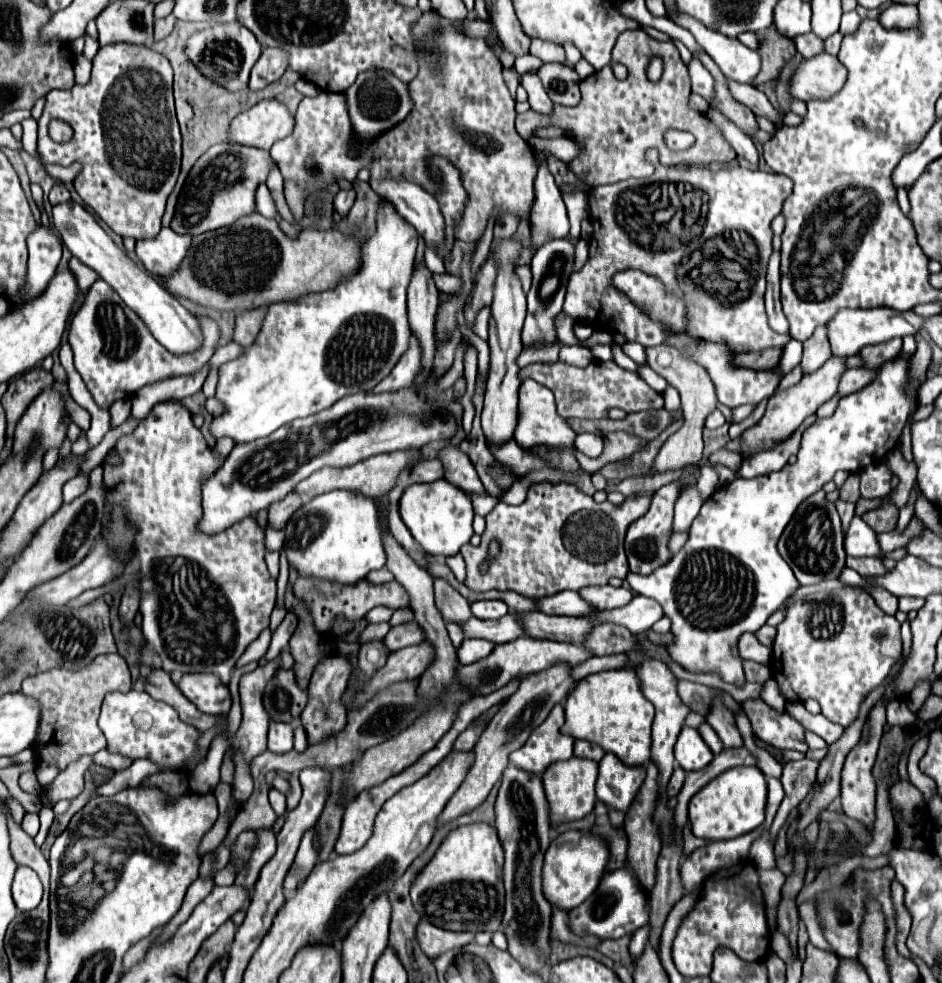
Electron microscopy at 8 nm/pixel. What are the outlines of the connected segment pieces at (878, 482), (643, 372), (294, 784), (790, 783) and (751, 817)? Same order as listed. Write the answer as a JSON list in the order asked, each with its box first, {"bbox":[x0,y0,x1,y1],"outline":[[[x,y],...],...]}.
[{"bbox":[859,464,891,498],"outline":[[[871,464],[859,472],[863,498],[885,498],[891,490],[891,470],[885,464]]]},{"bbox":[638,364,667,394],"outline":[[[647,364],[639,365],[638,373],[655,391],[661,394],[666,390],[667,381],[654,372]]]},{"bbox":[287,774,301,810],"outline":[[[289,774],[287,782],[291,786],[289,792],[287,792],[287,810],[293,810],[299,804],[299,798],[301,798],[301,784],[299,784],[297,774]]]},{"bbox":[771,760,819,838],"outline":[[[799,760],[799,762],[789,762],[783,768],[783,776],[781,776],[781,784],[785,788],[785,798],[777,810],[775,822],[771,826],[771,836],[775,838],[779,828],[783,826],[783,822],[787,820],[789,812],[799,806],[799,802],[809,794],[809,790],[815,784],[815,774],[817,774],[819,762],[815,760]]]},{"bbox":[689,766,767,840],"outline":[[[757,766],[731,768],[705,784],[689,804],[689,822],[693,834],[705,840],[729,840],[747,834],[763,824],[763,806],[767,804],[767,782]]]}]

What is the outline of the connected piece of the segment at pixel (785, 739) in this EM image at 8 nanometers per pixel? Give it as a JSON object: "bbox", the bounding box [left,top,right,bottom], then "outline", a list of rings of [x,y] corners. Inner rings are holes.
{"bbox":[741,698,807,754],"outline":[[[761,698],[745,700],[741,706],[751,720],[751,728],[757,738],[775,748],[799,750],[803,754],[807,752],[805,728],[789,712],[777,712]]]}

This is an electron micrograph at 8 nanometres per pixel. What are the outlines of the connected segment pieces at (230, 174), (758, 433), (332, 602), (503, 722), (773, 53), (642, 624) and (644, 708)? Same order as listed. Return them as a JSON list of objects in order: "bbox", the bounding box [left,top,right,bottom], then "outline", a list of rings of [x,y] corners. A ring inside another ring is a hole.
[{"bbox":[171,142,277,236],"outline":[[[229,142],[215,144],[207,154],[203,154],[197,160],[195,168],[189,172],[189,178],[185,180],[185,186],[181,190],[181,196],[179,196],[179,204],[177,204],[171,228],[177,234],[195,236],[195,234],[203,234],[207,230],[217,230],[221,226],[229,226],[235,220],[239,220],[241,216],[249,216],[251,212],[255,212],[257,186],[267,180],[273,166],[277,166],[277,164],[275,164],[275,160],[271,160],[269,152],[263,152],[259,148],[245,148],[241,144],[229,144]]]},{"bbox":[743,356,845,452],"outline":[[[831,356],[819,370],[811,372],[811,374],[803,374],[803,378],[787,388],[787,390],[779,390],[777,394],[773,394],[767,402],[767,410],[765,410],[765,416],[759,420],[759,424],[755,424],[753,428],[749,428],[747,432],[743,432],[743,444],[747,448],[751,448],[753,452],[759,452],[769,440],[777,440],[777,442],[783,442],[787,440],[789,436],[793,436],[793,432],[801,426],[801,422],[815,414],[817,408],[827,402],[835,392],[837,392],[837,384],[839,384],[839,378],[841,374],[845,372],[845,358],[839,358],[839,356]]]},{"bbox":[293,576,409,632],"outline":[[[303,576],[293,584],[295,596],[305,600],[311,608],[311,616],[315,620],[315,626],[319,632],[327,632],[331,626],[331,620],[335,616],[345,616],[349,620],[363,618],[371,608],[375,606],[389,606],[393,610],[403,608],[403,604],[409,604],[407,590],[397,582],[385,582],[385,584],[371,584],[367,578],[359,580],[359,584],[351,584],[351,588],[339,588],[337,584],[311,584],[311,580],[303,580]]]},{"bbox":[439,664,575,826],"outline":[[[555,664],[555,668],[547,668],[547,672],[537,672],[531,676],[525,676],[517,688],[515,694],[511,694],[505,704],[499,708],[499,712],[491,718],[487,730],[481,734],[479,742],[475,744],[473,752],[475,752],[475,764],[469,770],[469,774],[465,776],[463,784],[459,786],[459,790],[451,796],[451,800],[447,802],[443,814],[439,816],[439,826],[447,824],[449,820],[471,812],[475,806],[479,806],[491,792],[493,784],[501,778],[503,770],[509,764],[509,754],[519,750],[525,740],[529,738],[531,730],[537,728],[547,714],[551,712],[551,708],[555,704],[561,704],[569,692],[569,688],[575,684],[575,680],[571,680],[571,666],[569,664]]]},{"bbox":[755,26,797,86],"outline":[[[771,26],[769,34],[765,38],[761,38],[759,54],[761,54],[763,66],[761,66],[759,76],[755,78],[755,86],[775,80],[779,76],[781,68],[793,58],[795,52],[797,52],[797,48],[793,46],[793,40],[777,34],[775,26]]]},{"bbox":[589,594,663,634],"outline":[[[639,594],[627,606],[623,606],[623,608],[601,610],[601,612],[589,616],[589,620],[595,626],[597,624],[605,624],[605,622],[613,622],[613,624],[629,628],[633,634],[647,632],[661,618],[663,618],[661,604],[651,600],[651,598],[643,598]]]},{"bbox":[561,670,653,766],"outline":[[[607,670],[577,682],[565,702],[565,724],[561,732],[599,744],[627,766],[643,766],[651,758],[653,714],[653,704],[643,696],[639,678],[633,670]]]}]

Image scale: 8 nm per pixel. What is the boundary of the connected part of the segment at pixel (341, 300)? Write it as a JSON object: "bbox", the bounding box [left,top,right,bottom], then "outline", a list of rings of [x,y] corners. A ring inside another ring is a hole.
{"bbox":[211,200,419,442],"outline":[[[379,200],[377,230],[363,244],[363,264],[359,274],[339,280],[331,292],[317,292],[307,300],[291,300],[291,304],[271,304],[263,320],[263,328],[255,342],[245,348],[243,356],[225,362],[219,368],[217,398],[225,402],[227,412],[213,420],[211,434],[215,438],[229,436],[235,442],[251,442],[273,434],[283,424],[297,418],[317,414],[347,394],[371,392],[403,356],[409,346],[409,322],[407,322],[407,286],[413,274],[415,250],[419,234],[403,216],[395,212],[395,206],[387,200]]]}

